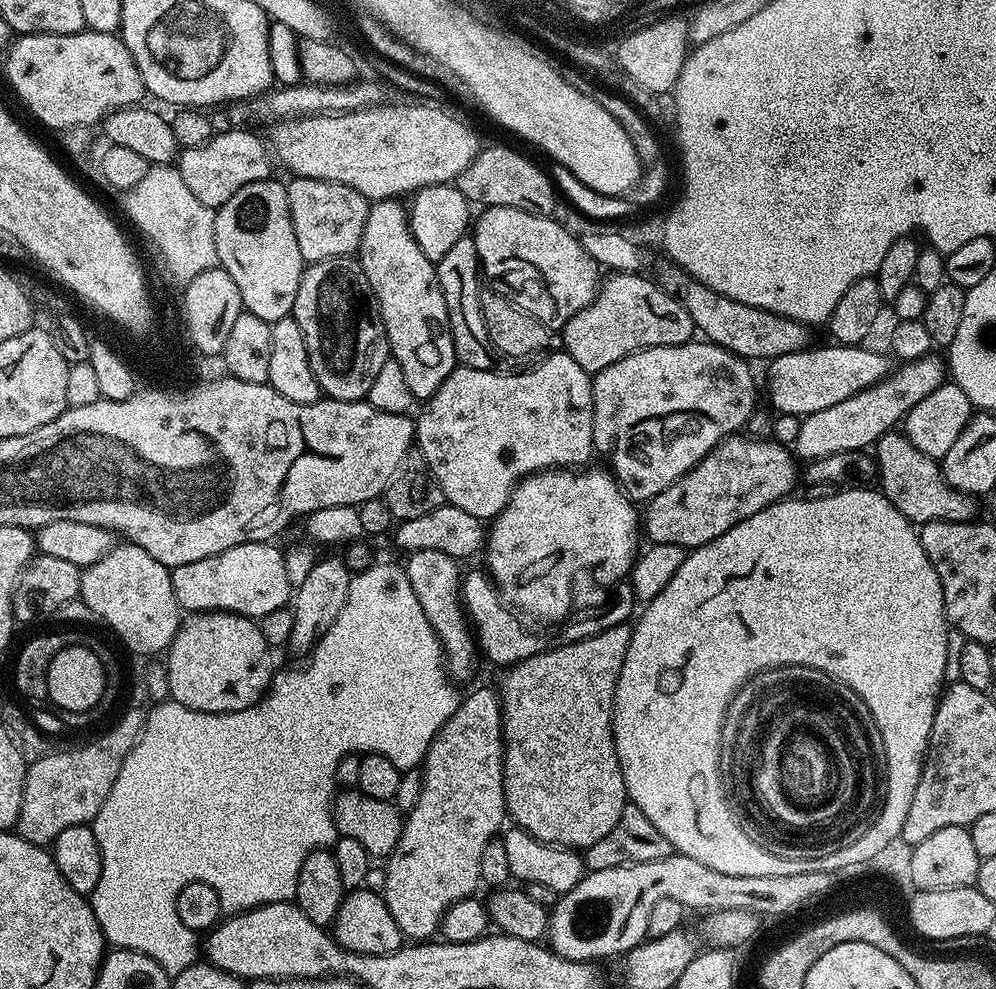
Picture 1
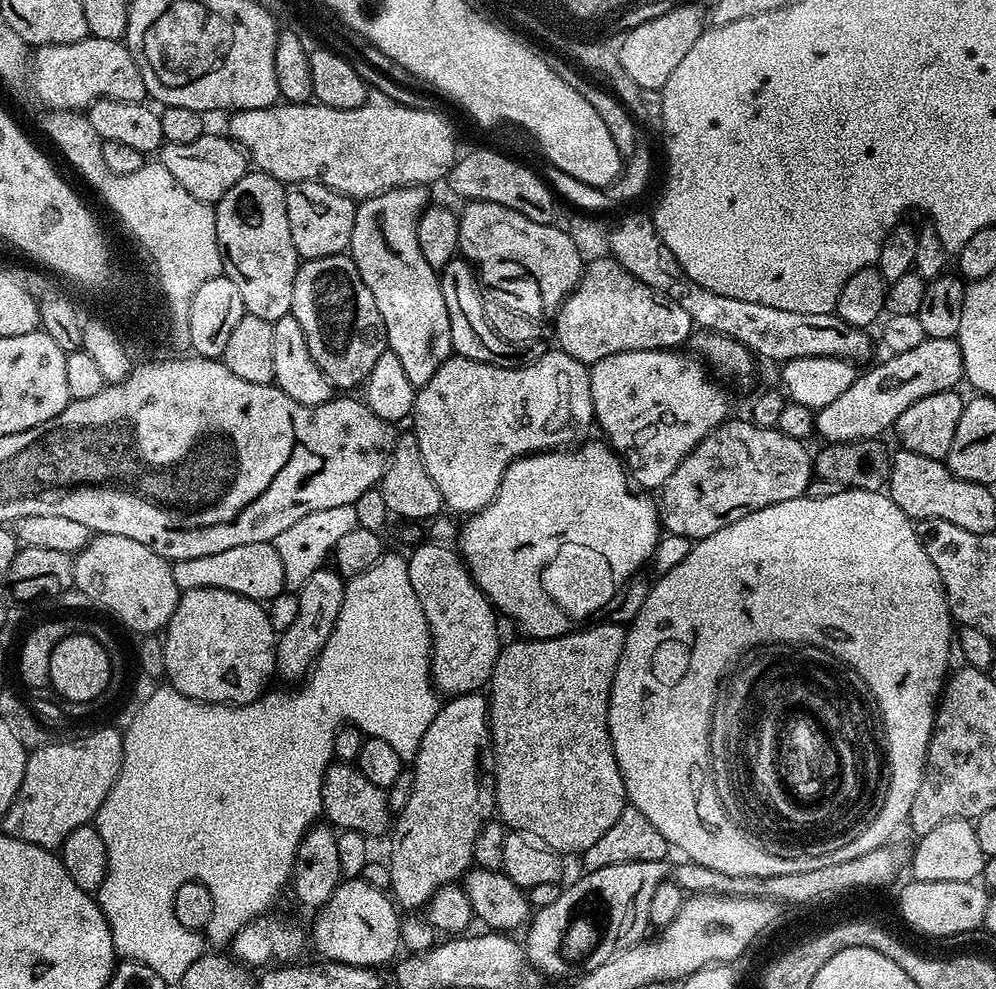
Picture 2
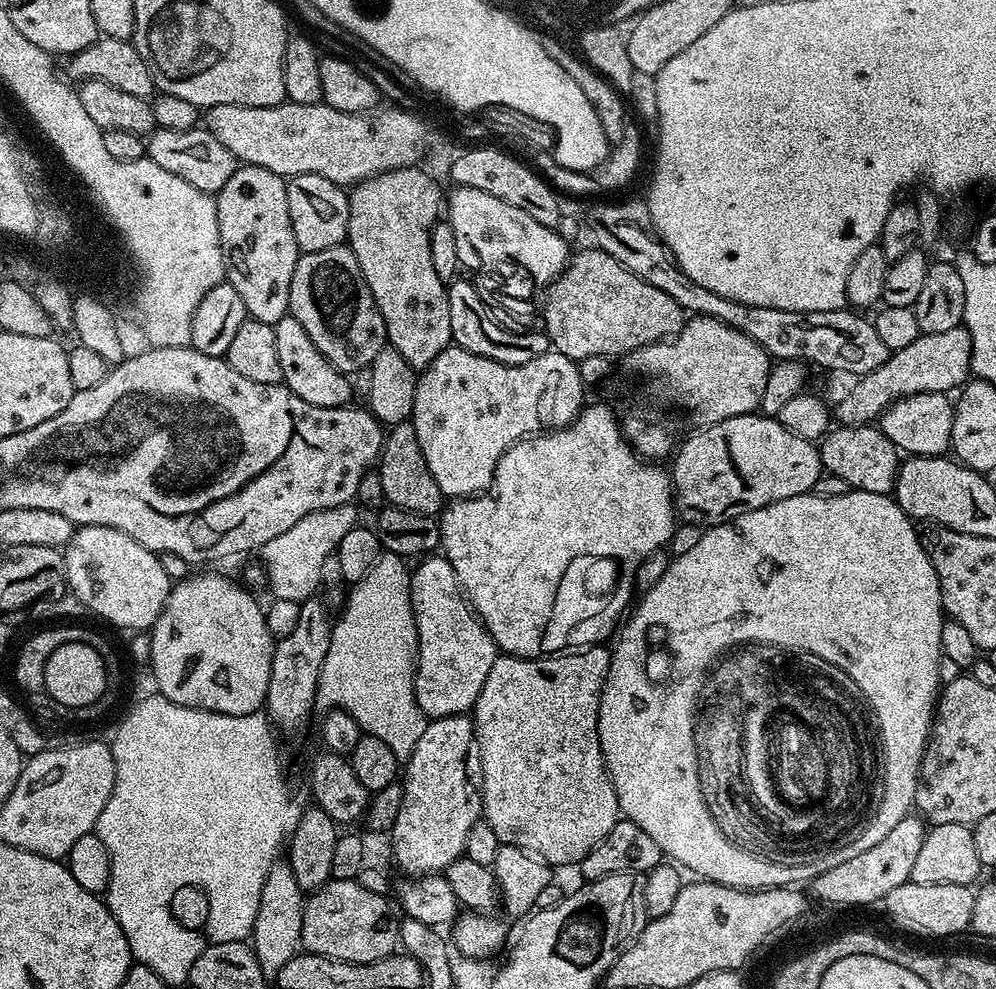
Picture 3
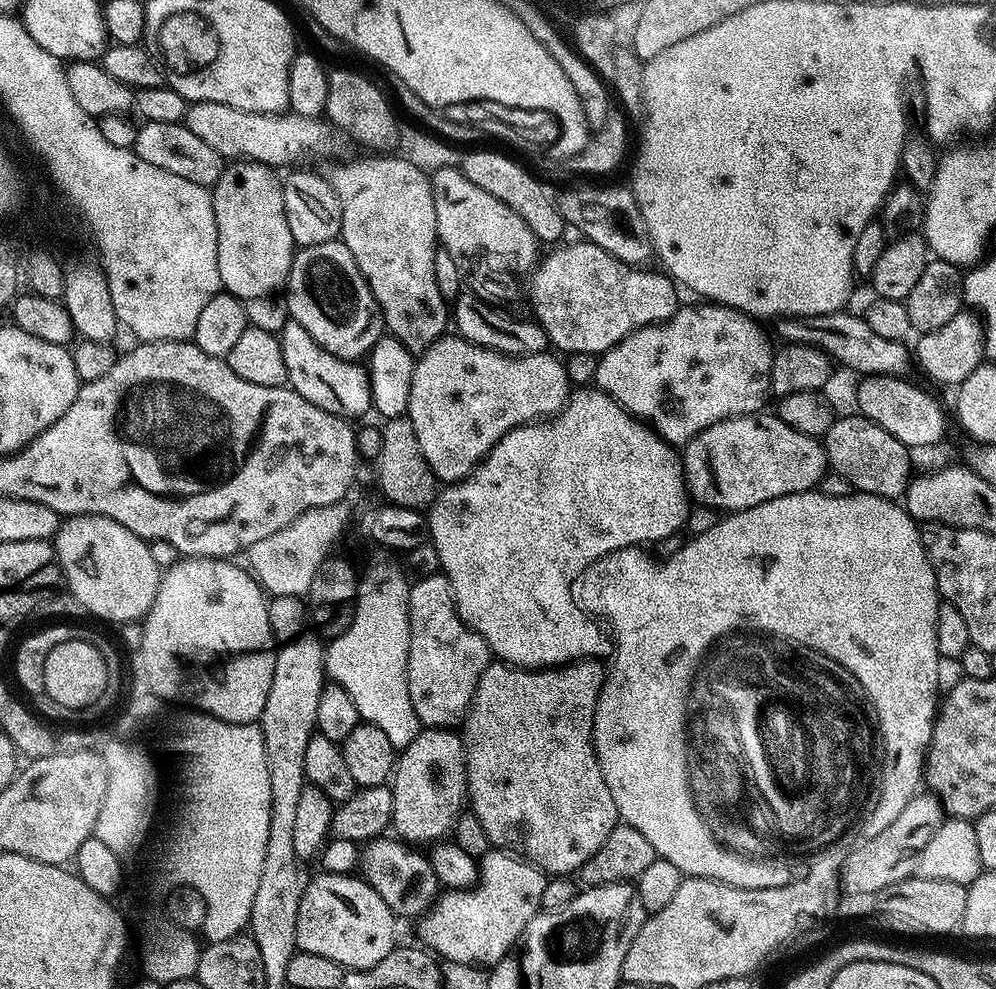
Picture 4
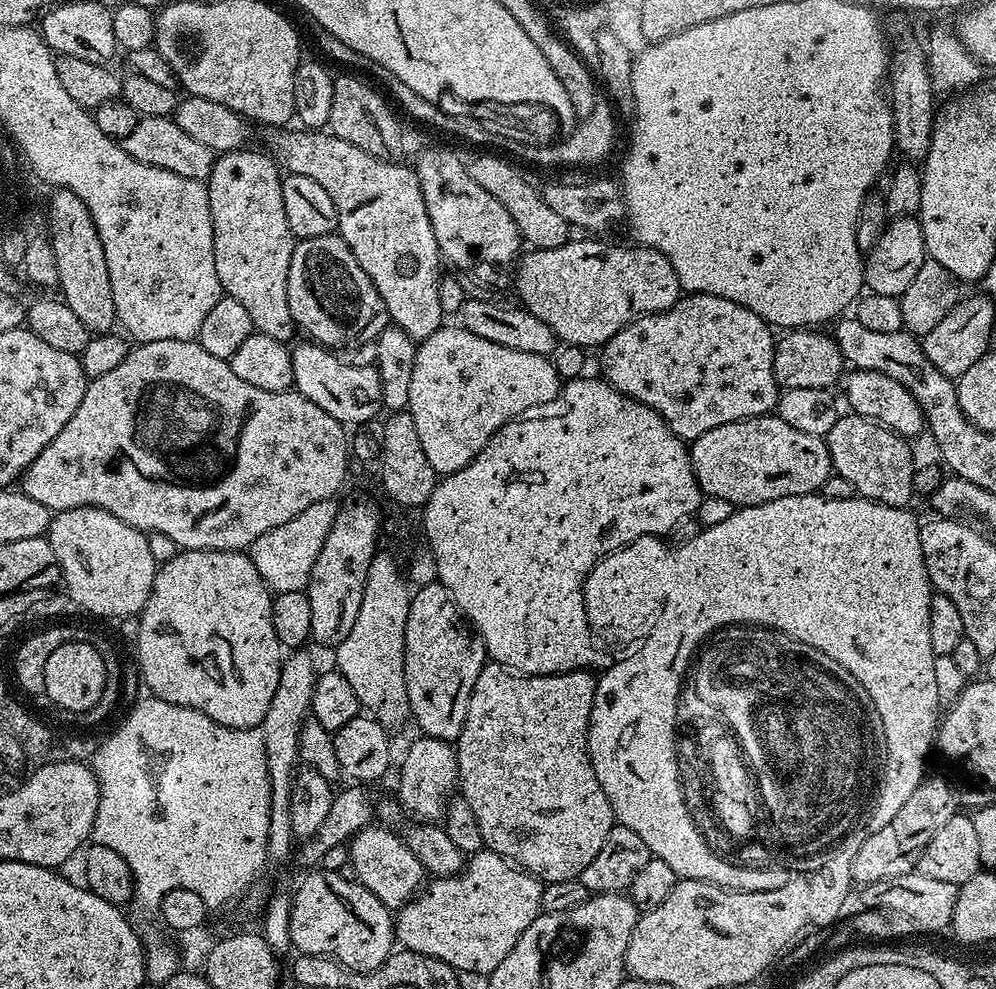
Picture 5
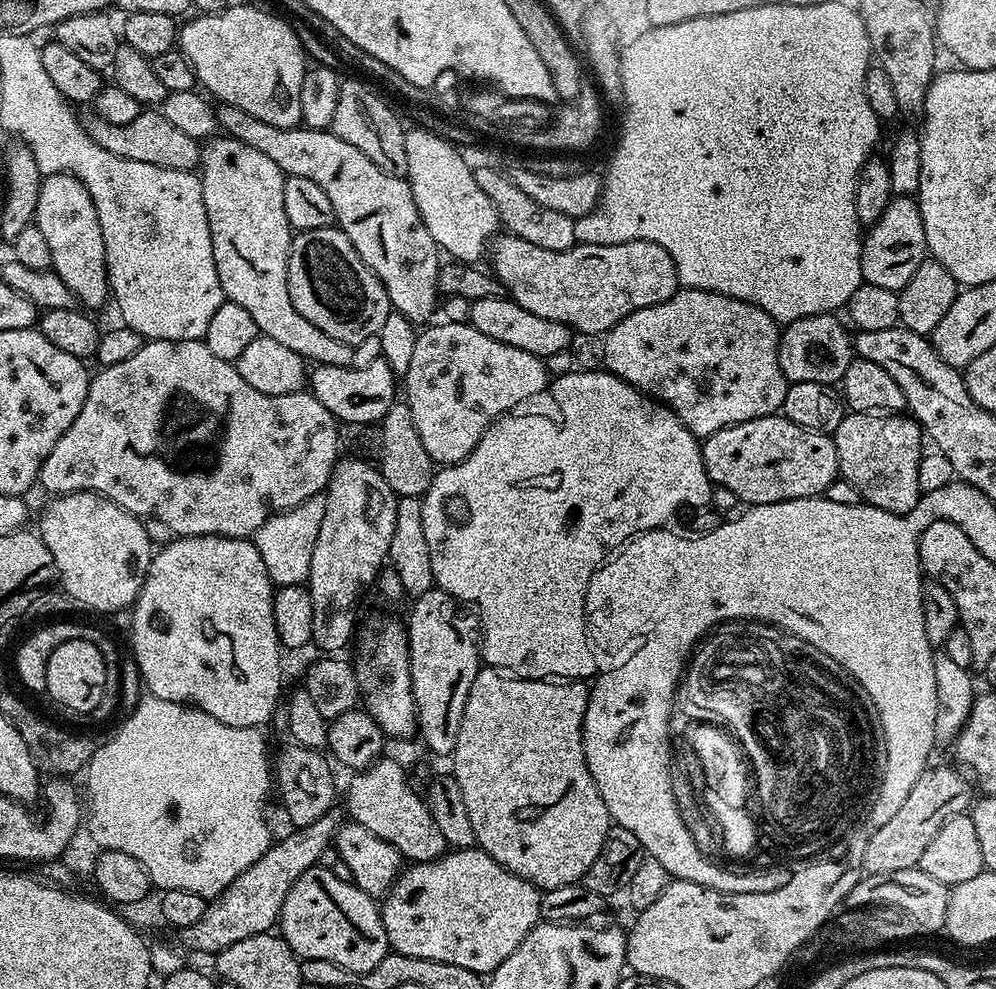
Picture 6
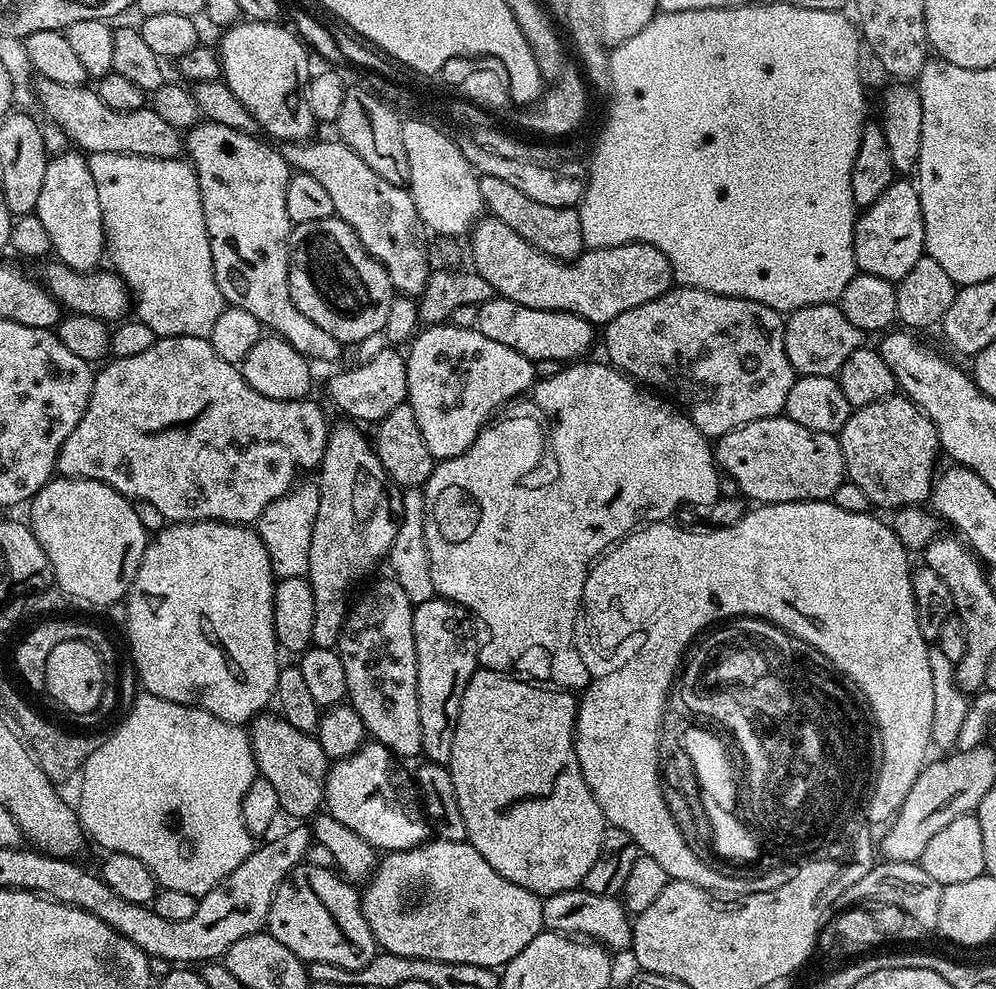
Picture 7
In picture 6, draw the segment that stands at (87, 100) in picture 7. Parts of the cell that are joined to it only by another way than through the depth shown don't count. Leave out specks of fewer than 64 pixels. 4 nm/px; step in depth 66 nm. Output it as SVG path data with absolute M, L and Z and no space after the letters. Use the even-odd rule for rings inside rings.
M141 110L138 118L134 118L134 122L129 124L111 124L109 120L99 118L93 119L93 121L93 124L90 124L92 140L98 142L104 150L110 150L110 154L114 154L118 158L130 158L134 162L150 162L150 166L162 166L183 172L191 172L200 167L201 141L190 138L190 134L186 134L183 130L178 130L178 126L174 126L174 122L170 122L170 118L166 118L163 111Z

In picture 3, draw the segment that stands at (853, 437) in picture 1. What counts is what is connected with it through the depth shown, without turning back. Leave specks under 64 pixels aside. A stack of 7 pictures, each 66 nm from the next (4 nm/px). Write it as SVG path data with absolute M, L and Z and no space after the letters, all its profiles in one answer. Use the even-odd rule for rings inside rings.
M961 326L954 330L945 330L943 334L921 334L914 342L911 342L905 349L898 349L889 355L888 360L878 366L870 374L859 377L856 384L840 400L840 405L835 405L834 416L841 425L845 424L872 424L879 421L888 409L889 404L895 400L901 400L914 394L923 392L942 392L945 394L955 393L964 387L970 379L972 370L972 343L967 328Z

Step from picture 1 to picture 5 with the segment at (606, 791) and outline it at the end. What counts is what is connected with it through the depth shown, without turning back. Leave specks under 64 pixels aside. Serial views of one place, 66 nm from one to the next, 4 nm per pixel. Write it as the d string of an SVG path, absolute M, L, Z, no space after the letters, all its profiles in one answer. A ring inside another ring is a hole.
M485 663L482 674L478 674L478 682L474 682L474 690L470 694L470 706L466 710L466 722L462 726L462 734L454 742L460 771L458 788L466 798L466 802L470 802L470 807L478 818L485 849L498 853L505 860L512 861L517 868L523 868L548 886L564 886L579 878L582 870L586 870L586 865L594 858L594 854L598 854L602 842L606 842L606 834L610 834L614 823L612 807L594 774L594 766L588 753L588 727L590 710L594 706L596 682L597 677L588 670L555 672L552 676L521 676L502 667L501 664Z

